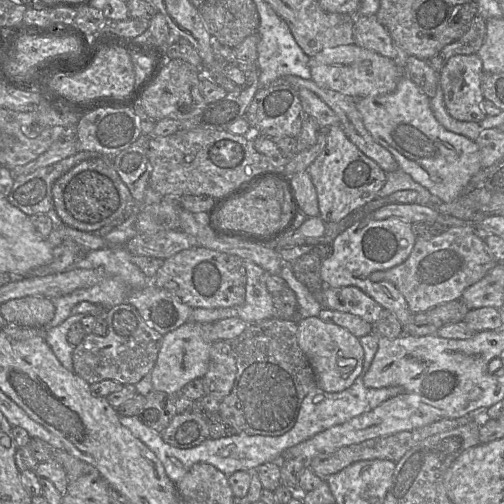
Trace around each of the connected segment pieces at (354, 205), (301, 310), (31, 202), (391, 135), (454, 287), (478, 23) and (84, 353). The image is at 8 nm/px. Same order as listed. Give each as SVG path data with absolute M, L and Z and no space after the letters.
M341 125L327 129L326 147L307 172L317 192L319 217L331 223L341 221L374 200L386 183L386 172L350 141Z
M283 264L279 276L285 280L287 287L289 287L296 294L298 307L294 321L299 322L308 317L318 316L320 310L322 309L321 302L316 294L310 291L295 277L289 264Z
M78 151L55 164L14 177L8 201L26 215L48 213L53 210L52 186L63 174L83 160L103 157L92 151Z
M407 75L399 80L394 91L357 99L356 106L366 130L375 142L393 155L399 169L444 203L457 199L465 191L472 178L483 169L477 143L445 129L431 110L430 98Z
M452 227L429 239L417 238L408 259L391 269L375 271L370 275L373 282L388 281L404 296L413 314L437 305L457 300L462 293L481 280L498 263L488 251L484 239L469 227Z
M476 15L467 32L458 40L446 45L433 56L429 63L437 72L442 70L446 62L455 55L477 54L486 37L486 20Z
M120 304L105 309L107 334L105 336L86 334L74 347L72 355L74 372L89 384L114 380L123 386L135 385L153 369L163 335L151 328L138 310L130 304Z

